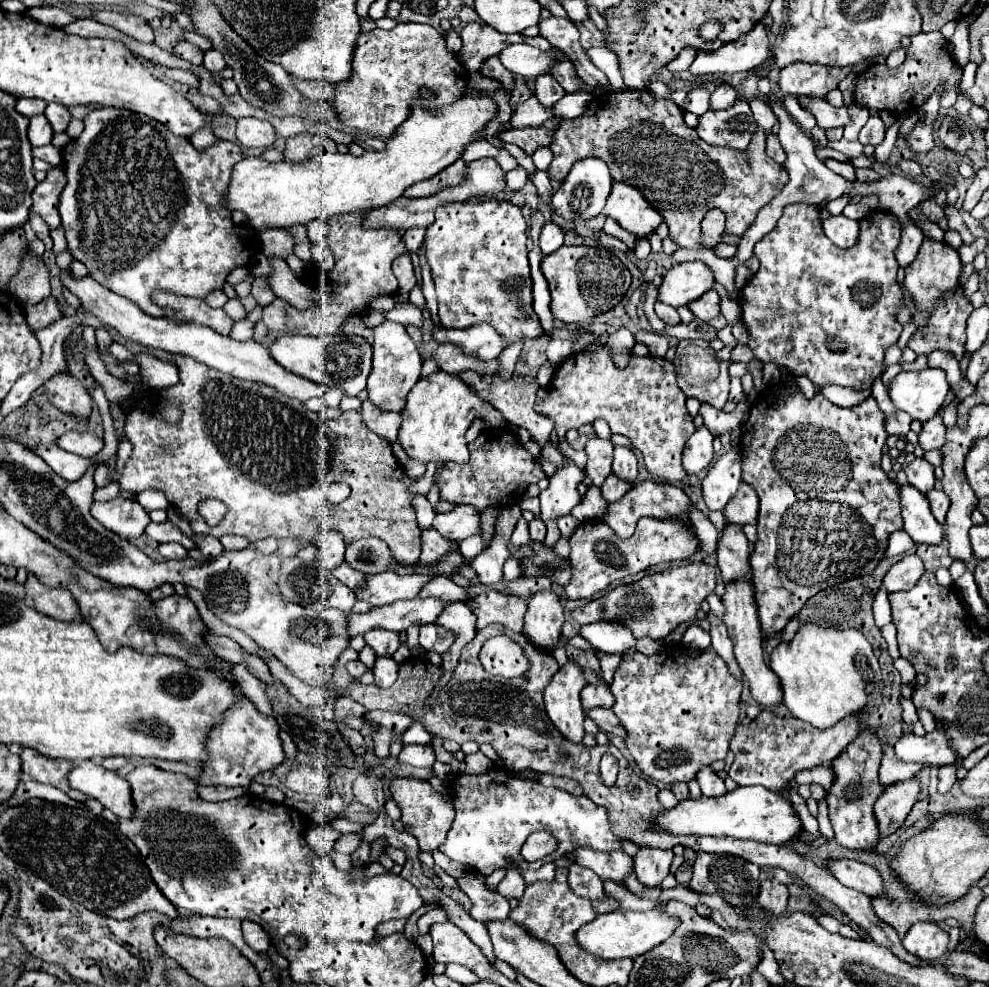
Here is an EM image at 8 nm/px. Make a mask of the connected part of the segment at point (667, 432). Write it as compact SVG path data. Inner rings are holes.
M599 346L591 352L571 354L563 364L557 366L549 386L545 388L547 396L543 400L535 400L535 410L549 416L555 422L555 434L559 438L565 438L567 430L571 428L581 428L583 424L593 424L597 418L603 418L613 434L623 434L633 442L633 446L643 454L645 466L653 476L661 480L683 480L685 470L681 464L681 452L687 438L695 432L695 426L685 406L687 396L679 390L675 382L673 362L657 356L631 354L627 368L617 368L611 356L613 352L607 346Z

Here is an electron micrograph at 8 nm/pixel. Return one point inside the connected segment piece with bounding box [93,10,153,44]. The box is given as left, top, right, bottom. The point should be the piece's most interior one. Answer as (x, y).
(133, 26)

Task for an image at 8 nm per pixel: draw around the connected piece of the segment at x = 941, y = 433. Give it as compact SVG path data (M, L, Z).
M941 414L933 416L931 420L927 420L923 424L923 428L919 432L919 446L923 450L937 450L937 448L941 448L943 442L945 442L945 432L947 432L947 428L943 424Z

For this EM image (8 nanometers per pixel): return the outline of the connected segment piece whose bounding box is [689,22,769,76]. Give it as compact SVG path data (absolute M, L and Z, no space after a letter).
M759 22L747 36L723 44L715 52L699 50L689 72L693 76L703 74L733 74L757 68L769 54L769 40L765 26Z

